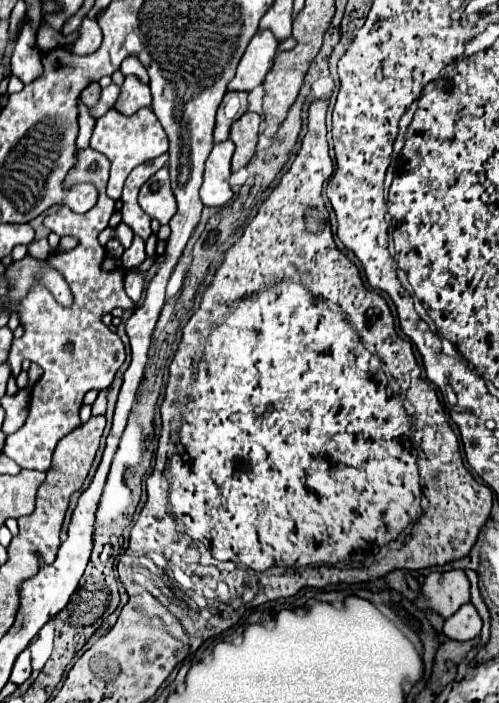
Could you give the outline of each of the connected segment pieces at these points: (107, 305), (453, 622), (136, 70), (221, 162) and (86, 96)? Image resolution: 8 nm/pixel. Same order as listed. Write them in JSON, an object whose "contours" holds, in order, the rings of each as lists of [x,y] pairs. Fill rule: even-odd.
{"contours":[[[[76,150],[76,164],[72,166],[72,172],[68,172],[64,186],[72,188],[82,182],[94,182],[98,188],[98,202],[94,208],[90,208],[84,214],[72,212],[66,204],[58,206],[58,212],[52,212],[46,216],[44,224],[56,232],[58,236],[74,236],[78,240],[78,246],[70,252],[54,252],[50,256],[50,262],[64,274],[66,282],[70,284],[74,292],[74,304],[72,308],[62,308],[50,292],[38,292],[38,286],[34,286],[28,296],[24,298],[20,306],[20,320],[24,326],[24,338],[14,339],[8,356],[12,374],[17,377],[22,371],[23,358],[32,360],[44,368],[42,378],[32,388],[28,418],[22,428],[18,428],[14,434],[6,436],[4,454],[12,458],[20,468],[30,470],[48,470],[52,462],[52,454],[56,444],[62,440],[62,436],[70,434],[78,424],[80,416],[78,410],[82,406],[82,398],[88,390],[104,390],[112,384],[116,370],[124,364],[126,352],[124,344],[118,338],[118,334],[112,334],[110,328],[102,322],[102,316],[112,312],[114,308],[133,309],[134,302],[124,292],[124,268],[104,270],[102,262],[106,258],[104,246],[98,242],[98,234],[108,226],[108,220],[114,210],[114,200],[106,194],[108,184],[108,172],[110,172],[110,160],[92,150]],[[92,162],[98,162],[98,172],[88,172],[88,166]],[[72,342],[72,352],[62,352],[62,344]]],[[[468,602],[456,614],[452,614],[444,624],[444,634],[452,640],[472,640],[482,630],[482,618],[478,610]]],[[[128,56],[128,58],[122,62],[120,70],[124,72],[124,76],[132,74],[132,76],[140,76],[142,80],[148,80],[148,72],[146,72],[144,64],[140,64],[140,60],[136,60],[136,56]]],[[[232,140],[214,144],[206,160],[204,184],[200,188],[200,198],[204,206],[226,206],[234,198],[234,192],[230,186],[232,152],[234,152]]],[[[94,82],[94,84],[88,84],[88,88],[84,88],[84,92],[82,92],[82,102],[86,104],[86,106],[94,106],[98,100],[100,100],[100,84],[98,82]]]]}

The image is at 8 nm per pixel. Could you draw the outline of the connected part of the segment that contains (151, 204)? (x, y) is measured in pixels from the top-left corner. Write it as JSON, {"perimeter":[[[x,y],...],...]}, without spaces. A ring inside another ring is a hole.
{"perimeter":[[[168,166],[160,168],[150,180],[146,180],[140,188],[138,202],[150,218],[156,218],[160,224],[168,224],[168,220],[176,214],[176,198],[172,196]]]}

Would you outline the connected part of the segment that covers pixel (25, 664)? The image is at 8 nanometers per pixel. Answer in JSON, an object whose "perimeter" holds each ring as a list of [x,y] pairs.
{"perimeter":[[[24,650],[24,652],[18,656],[18,660],[16,660],[14,668],[12,668],[10,680],[12,680],[14,684],[24,684],[24,682],[30,678],[30,672],[32,672],[32,666],[30,666],[30,650]]]}

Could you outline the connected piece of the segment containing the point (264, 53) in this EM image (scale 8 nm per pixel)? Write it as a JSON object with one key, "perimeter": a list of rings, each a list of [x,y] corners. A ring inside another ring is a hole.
{"perimeter":[[[260,32],[252,38],[248,44],[236,76],[230,80],[228,90],[252,90],[260,86],[266,78],[266,74],[272,68],[272,60],[276,54],[276,38],[272,32]]]}

